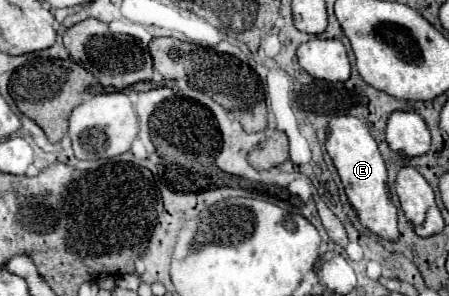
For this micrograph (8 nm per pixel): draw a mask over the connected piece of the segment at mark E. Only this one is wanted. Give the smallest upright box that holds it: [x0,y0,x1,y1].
[326,115,398,241]

